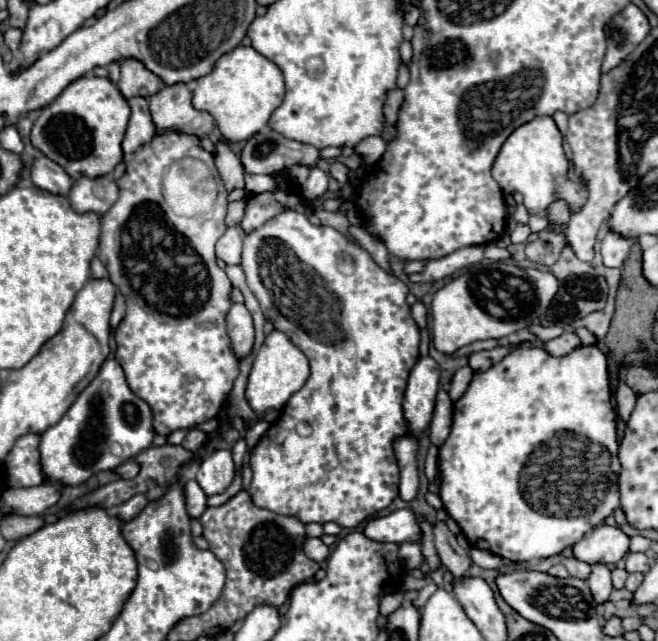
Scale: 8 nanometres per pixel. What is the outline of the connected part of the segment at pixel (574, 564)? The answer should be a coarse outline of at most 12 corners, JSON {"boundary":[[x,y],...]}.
{"boundary":[[574,556],[562,560],[570,576],[588,578],[590,566]]}

